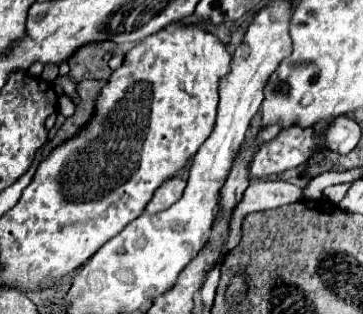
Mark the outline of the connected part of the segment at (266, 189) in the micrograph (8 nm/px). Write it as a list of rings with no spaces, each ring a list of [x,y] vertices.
[[[257,180],[257,182],[251,182],[249,188],[245,190],[245,196],[243,196],[241,206],[233,214],[233,230],[229,234],[229,244],[225,248],[225,254],[241,238],[241,220],[243,220],[243,214],[253,212],[253,210],[277,208],[277,206],[283,206],[283,204],[289,204],[289,202],[297,202],[299,198],[303,198],[301,188],[295,186],[295,184],[283,182],[283,180],[275,180],[275,182]]]

